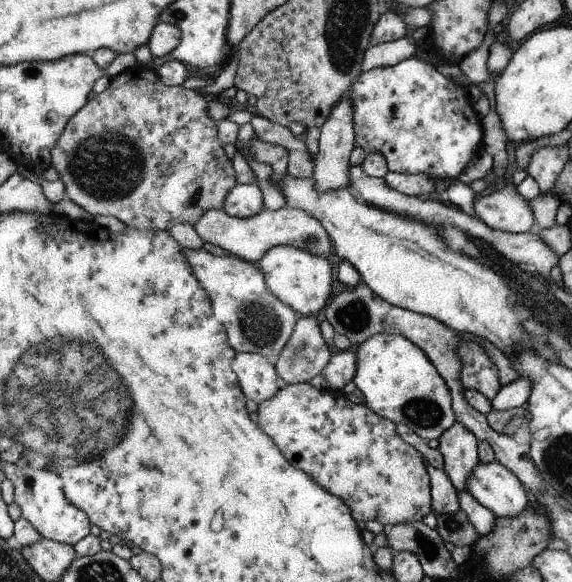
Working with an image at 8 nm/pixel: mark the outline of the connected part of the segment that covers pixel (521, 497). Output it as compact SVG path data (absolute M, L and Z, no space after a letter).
M479 461L468 476L466 490L496 517L514 517L531 503L522 482L497 461Z

